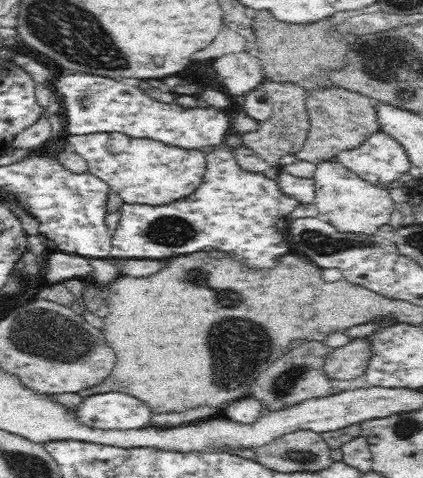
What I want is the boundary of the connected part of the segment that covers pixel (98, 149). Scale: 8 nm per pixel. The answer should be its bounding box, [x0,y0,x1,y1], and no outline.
[70,132,206,207]

